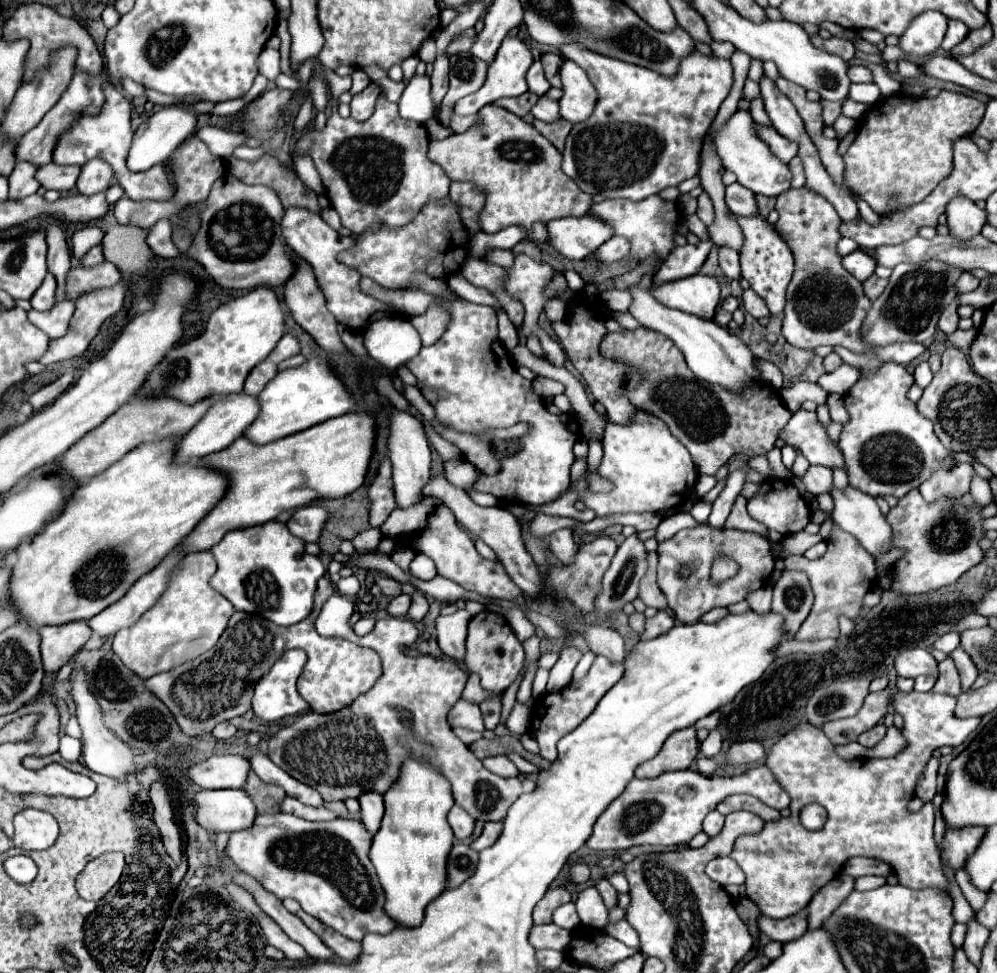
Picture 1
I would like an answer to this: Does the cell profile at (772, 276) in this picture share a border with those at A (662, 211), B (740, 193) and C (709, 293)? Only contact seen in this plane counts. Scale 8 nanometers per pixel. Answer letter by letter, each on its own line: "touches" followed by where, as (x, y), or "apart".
A: apart
B: touches (746, 216)
C: apart

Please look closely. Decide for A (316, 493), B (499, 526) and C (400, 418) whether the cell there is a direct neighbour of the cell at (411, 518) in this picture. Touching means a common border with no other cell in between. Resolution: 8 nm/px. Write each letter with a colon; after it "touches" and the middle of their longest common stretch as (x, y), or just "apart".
A: apart
B: touches (435, 497)
C: touches (412, 506)

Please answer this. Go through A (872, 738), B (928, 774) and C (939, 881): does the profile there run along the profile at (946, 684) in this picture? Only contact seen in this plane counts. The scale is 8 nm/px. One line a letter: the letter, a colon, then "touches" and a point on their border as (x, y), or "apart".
A: apart
B: apart
C: touches (944, 693)

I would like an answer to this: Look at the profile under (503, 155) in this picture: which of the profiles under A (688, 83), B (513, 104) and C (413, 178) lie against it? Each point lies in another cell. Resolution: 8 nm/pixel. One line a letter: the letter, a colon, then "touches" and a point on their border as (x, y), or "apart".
A: touches (572, 179)
B: touches (507, 110)
C: touches (437, 163)

